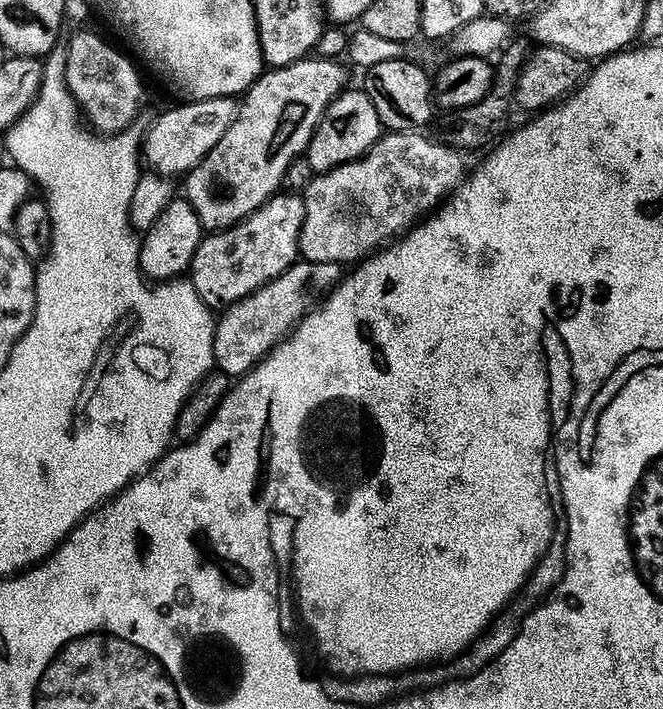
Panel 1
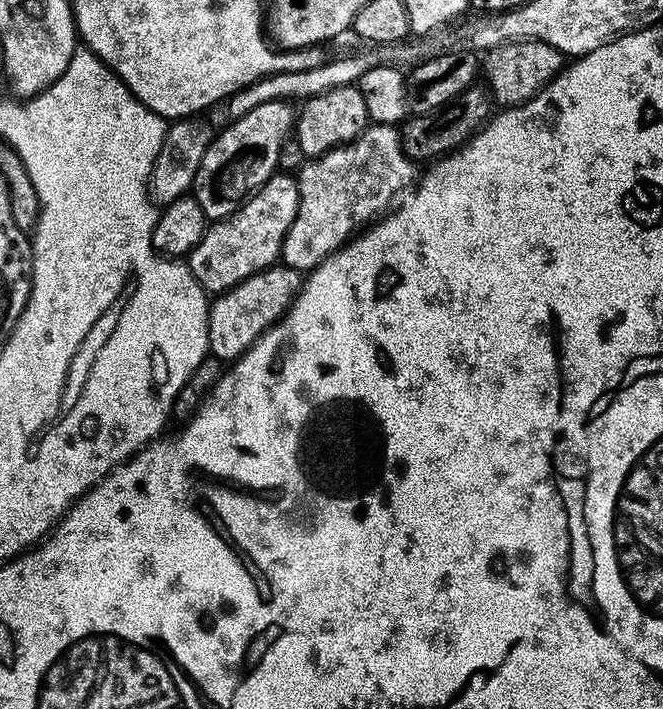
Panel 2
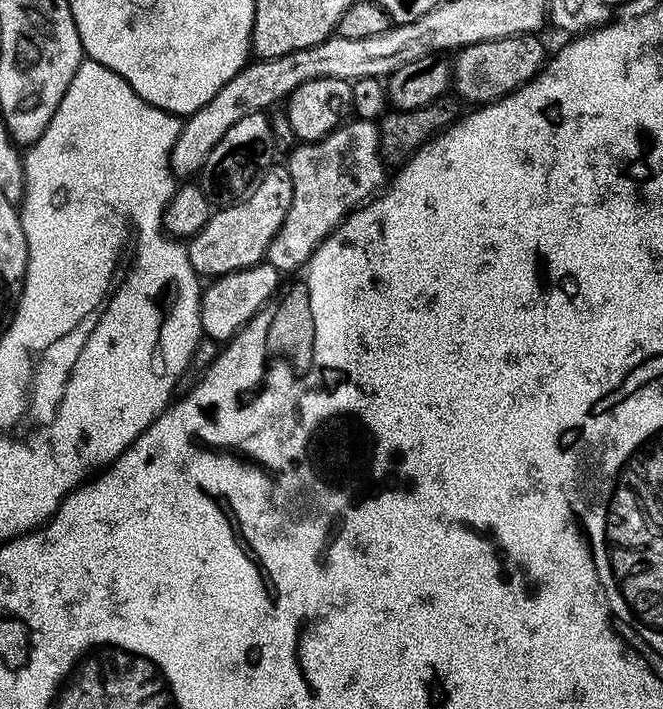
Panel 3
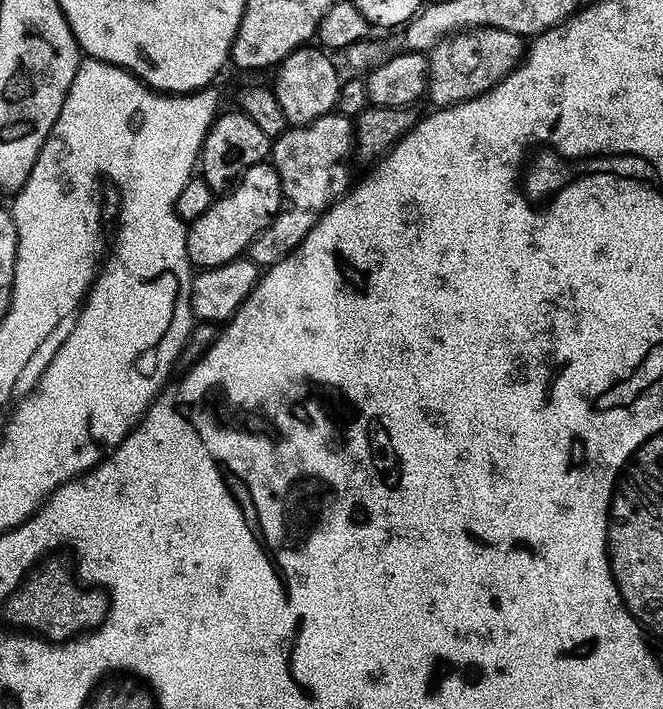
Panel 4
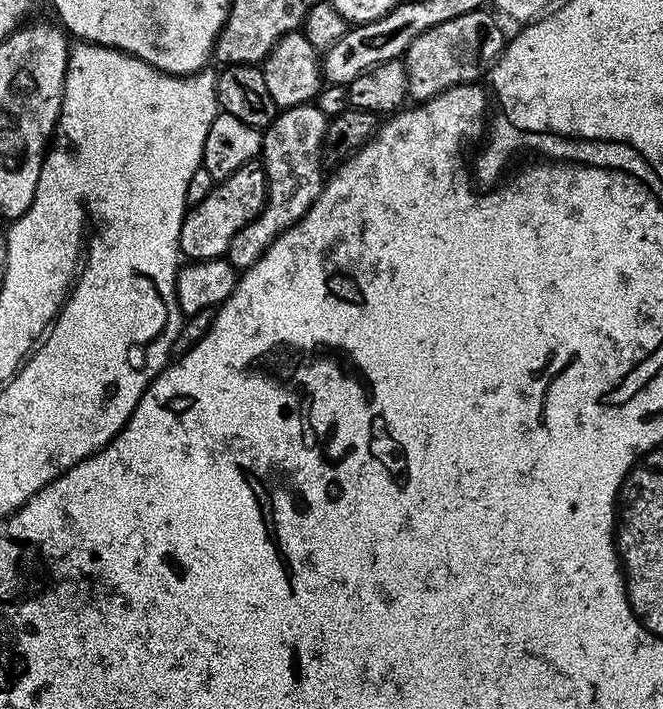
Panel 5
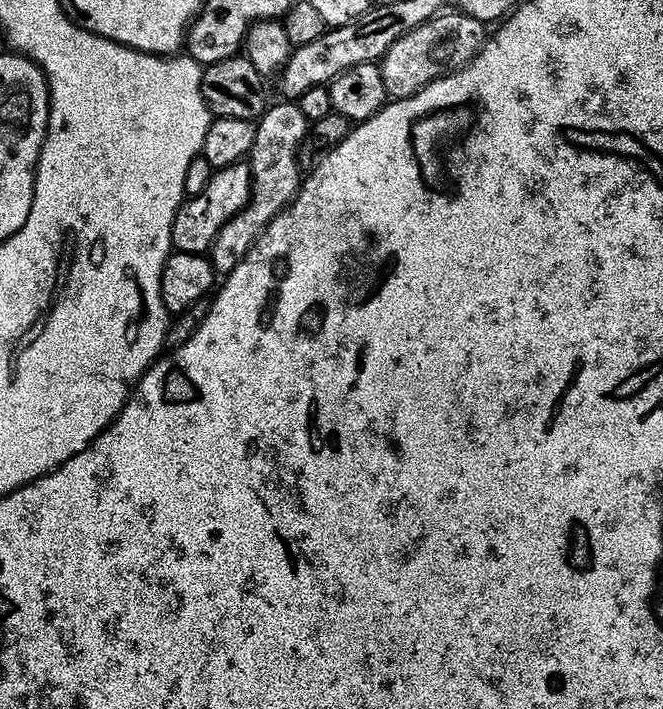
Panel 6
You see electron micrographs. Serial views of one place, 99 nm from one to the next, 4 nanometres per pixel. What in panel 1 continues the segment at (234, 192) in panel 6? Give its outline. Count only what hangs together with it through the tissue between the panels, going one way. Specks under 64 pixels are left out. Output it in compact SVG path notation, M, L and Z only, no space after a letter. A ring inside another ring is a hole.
M280 190L234 226L201 236L186 273L194 290L198 290L198 298L202 298L208 308L223 310L278 278L278 274L285 272L298 259L305 214L303 195Z

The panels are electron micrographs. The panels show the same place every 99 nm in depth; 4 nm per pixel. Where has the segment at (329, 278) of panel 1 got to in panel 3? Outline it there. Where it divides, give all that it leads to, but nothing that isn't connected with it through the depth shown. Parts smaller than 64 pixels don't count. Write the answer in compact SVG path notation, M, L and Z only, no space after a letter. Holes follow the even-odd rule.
M266 262L209 279L200 293L201 333L219 342L227 342L233 336L237 336L248 325L250 318L254 318L254 314L261 312L269 300L277 295L281 287L280 280L282 280L282 273L274 270L274 266Z

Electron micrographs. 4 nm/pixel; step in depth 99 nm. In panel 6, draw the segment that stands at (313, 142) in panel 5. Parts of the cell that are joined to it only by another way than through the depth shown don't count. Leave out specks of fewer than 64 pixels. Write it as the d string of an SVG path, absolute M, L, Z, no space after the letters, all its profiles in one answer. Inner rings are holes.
M279 103L266 107L263 115L255 121L254 146L246 157L252 175L250 198L246 206L238 210L238 214L234 214L234 218L230 218L222 230L218 230L218 238L214 238L207 250L207 258L217 277L230 275L234 266L246 258L266 226L270 226L272 219L292 201L301 186L302 171L298 164L298 152L300 144L308 135L310 121L302 114L299 103Z

